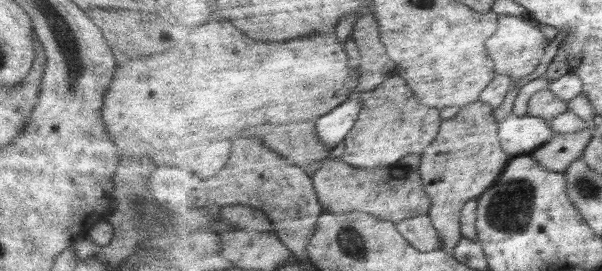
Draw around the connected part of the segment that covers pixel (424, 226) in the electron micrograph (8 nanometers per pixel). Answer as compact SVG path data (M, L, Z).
M428 214L417 215L409 220L397 224L398 229L405 234L406 239L417 246L418 249L426 251L438 251L445 247L445 238L433 224L434 220Z

